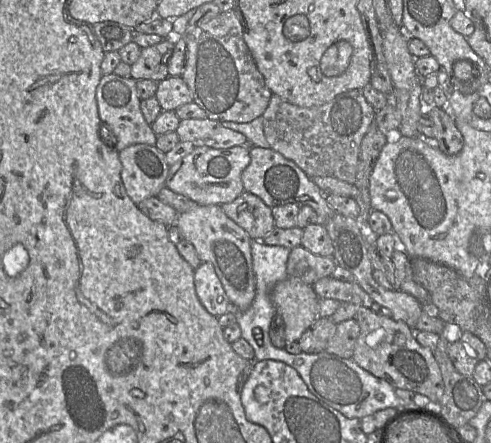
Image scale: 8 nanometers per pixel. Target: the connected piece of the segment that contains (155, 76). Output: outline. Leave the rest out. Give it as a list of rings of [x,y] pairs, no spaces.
[[[175,36],[160,43],[142,48],[139,59],[131,65],[131,78],[149,79],[157,83],[169,77],[167,62],[173,53]]]

